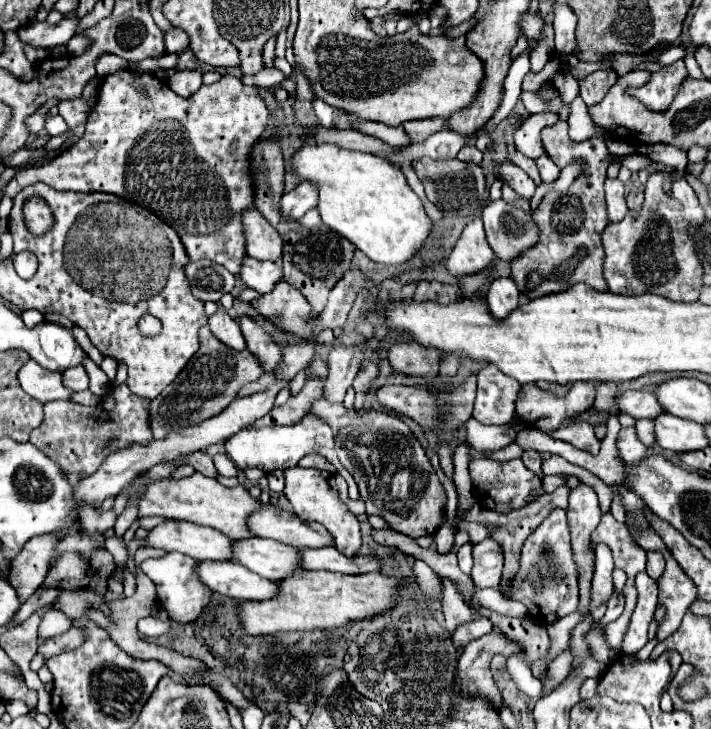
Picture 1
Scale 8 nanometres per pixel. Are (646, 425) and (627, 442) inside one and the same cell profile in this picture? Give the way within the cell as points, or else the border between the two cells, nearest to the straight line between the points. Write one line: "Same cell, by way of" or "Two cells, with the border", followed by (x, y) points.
Two cells, with the border (634, 426), (637, 437), (640, 439), (640, 442), (642, 442), (642, 444), (645, 444), (647, 447)

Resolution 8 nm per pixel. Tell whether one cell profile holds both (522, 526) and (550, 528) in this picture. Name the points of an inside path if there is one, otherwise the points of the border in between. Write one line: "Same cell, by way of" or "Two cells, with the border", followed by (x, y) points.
Two cells, with the border (526, 540), (529, 535), (532, 535), (532, 532), (536, 531), (537, 525), (540, 525), (554, 508), (566, 509)

